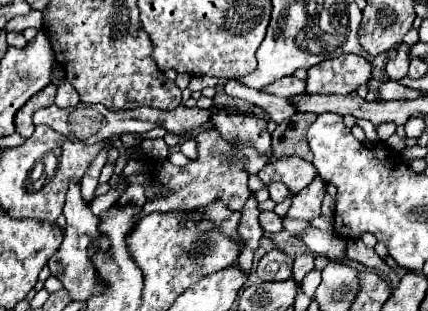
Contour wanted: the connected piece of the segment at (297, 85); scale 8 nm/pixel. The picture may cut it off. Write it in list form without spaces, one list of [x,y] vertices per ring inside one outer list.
[[[289,76],[289,78],[277,80],[273,86],[267,86],[263,90],[269,92],[269,94],[275,94],[275,96],[281,96],[281,98],[299,96],[299,94],[305,92],[305,80],[297,80],[295,76]]]

